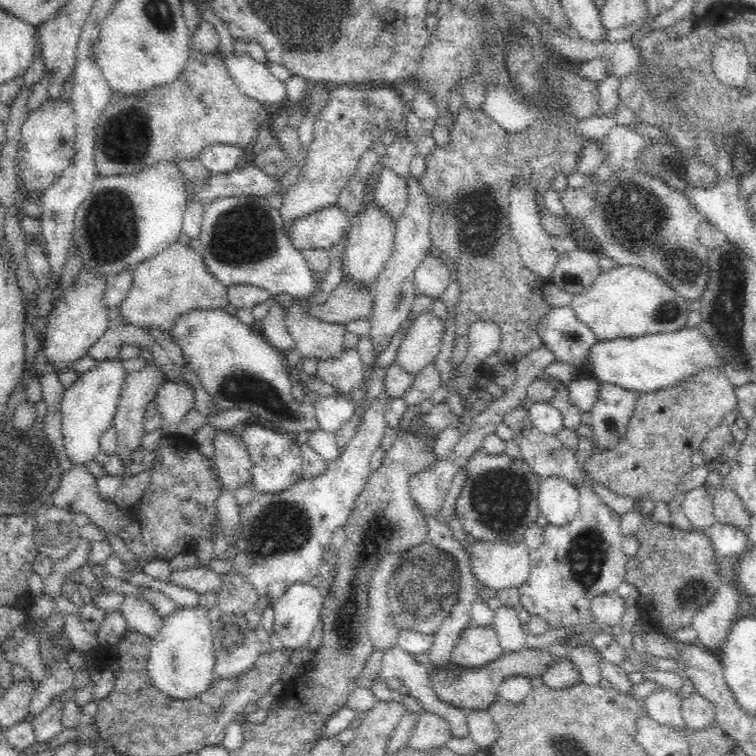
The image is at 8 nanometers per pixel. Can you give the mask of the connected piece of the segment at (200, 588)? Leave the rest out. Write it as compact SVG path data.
M194 567L186 570L176 570L172 573L171 583L177 588L189 588L199 596L209 592L216 595L223 587L223 574L208 567Z

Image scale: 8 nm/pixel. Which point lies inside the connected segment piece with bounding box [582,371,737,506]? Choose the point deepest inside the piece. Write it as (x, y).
(666, 427)

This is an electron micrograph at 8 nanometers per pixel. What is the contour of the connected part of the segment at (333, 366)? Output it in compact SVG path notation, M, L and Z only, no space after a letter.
M357 348L342 350L336 357L328 358L317 365L317 376L331 384L339 392L350 393L364 379L364 362Z

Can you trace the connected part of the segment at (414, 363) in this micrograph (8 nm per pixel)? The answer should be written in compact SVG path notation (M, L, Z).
M420 313L400 344L396 363L414 375L434 365L445 333L444 319L432 313Z

